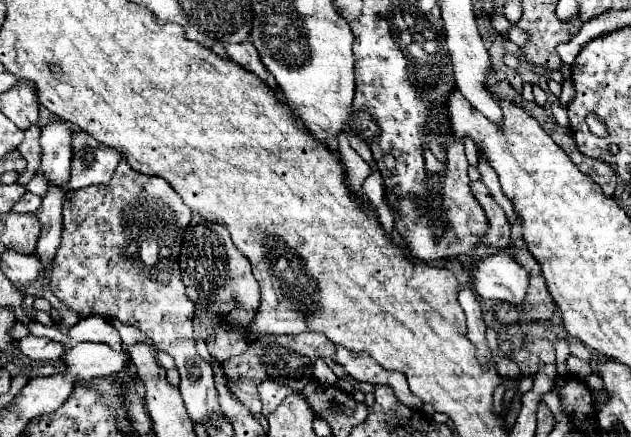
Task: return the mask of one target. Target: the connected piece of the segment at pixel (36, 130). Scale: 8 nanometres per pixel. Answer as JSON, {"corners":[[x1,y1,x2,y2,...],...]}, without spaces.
{"corners":[[34,124,34,126,30,126,26,130,26,138,18,146,18,150,20,150,20,154,22,154,28,163,26,170,18,178,17,182,26,186,38,170,38,166,40,166,40,156,42,156,40,154,42,152,42,148,40,148,40,126]]}

